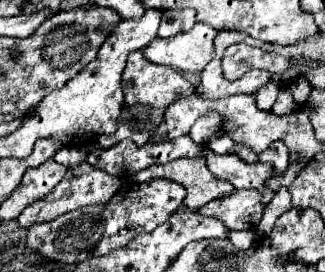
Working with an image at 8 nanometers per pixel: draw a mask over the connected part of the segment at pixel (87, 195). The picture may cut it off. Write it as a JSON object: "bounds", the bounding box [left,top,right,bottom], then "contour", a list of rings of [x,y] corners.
{"bounds":[19,163,121,227],"contour":[[[79,163],[77,167],[69,167],[67,169],[67,175],[63,177],[63,181],[51,191],[51,195],[47,195],[47,199],[39,199],[39,203],[31,203],[31,207],[27,207],[21,215],[19,215],[19,223],[23,227],[29,227],[33,223],[47,223],[47,221],[53,221],[69,211],[75,211],[75,209],[81,209],[81,207],[87,207],[87,205],[101,205],[101,203],[107,203],[115,193],[117,189],[121,187],[121,179],[119,177],[113,177],[113,175],[107,175],[105,171],[99,171],[97,167],[91,167],[89,163]]]}

